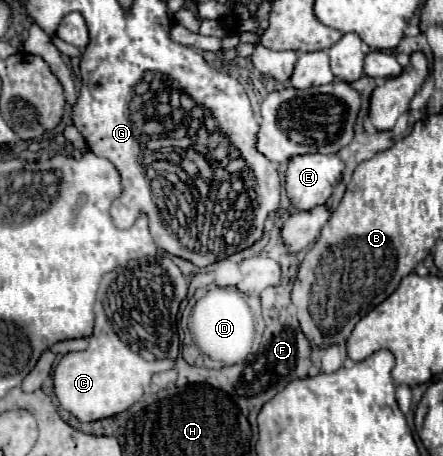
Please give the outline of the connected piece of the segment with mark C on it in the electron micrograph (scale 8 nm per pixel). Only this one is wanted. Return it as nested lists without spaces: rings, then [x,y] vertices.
[[[95,305],[95,329],[89,337],[89,347],[85,351],[67,353],[61,357],[53,371],[55,395],[61,407],[79,421],[89,423],[107,419],[137,403],[149,385],[151,375],[167,371],[167,365],[171,365],[171,361],[143,361],[139,353],[131,353],[131,349],[127,349],[127,345],[115,337],[115,329],[111,329],[111,321],[107,321],[103,305]]]

